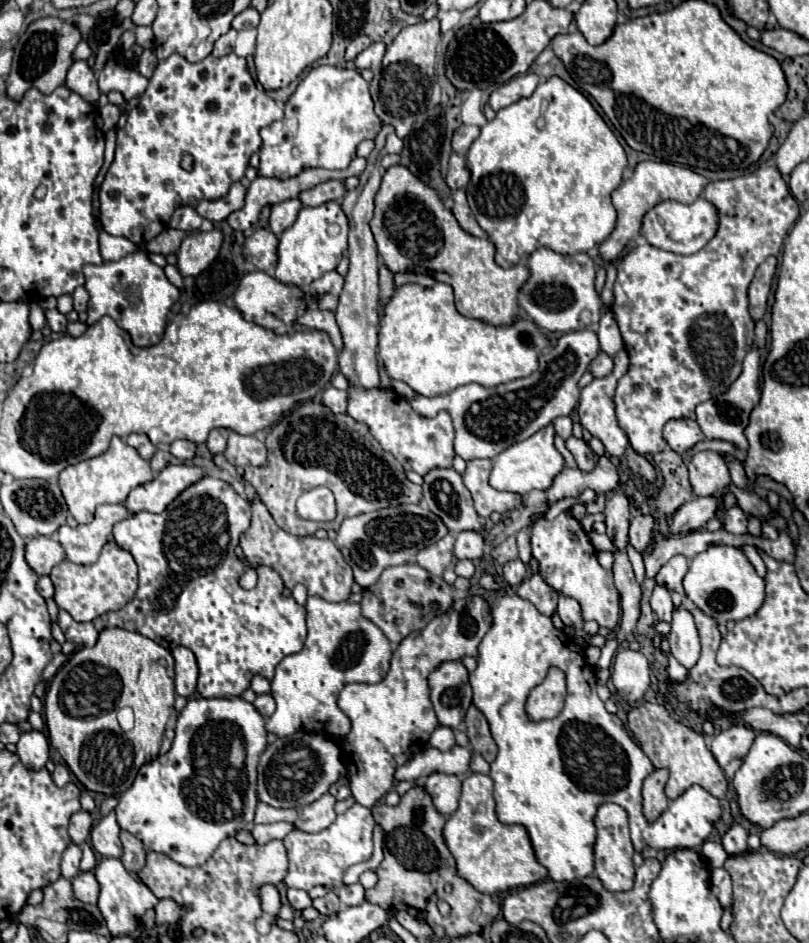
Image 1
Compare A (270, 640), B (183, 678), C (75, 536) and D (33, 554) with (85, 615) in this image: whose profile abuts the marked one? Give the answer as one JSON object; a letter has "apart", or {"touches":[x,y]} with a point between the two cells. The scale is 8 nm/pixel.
{"A":{"touches":[132,558]},"B":"apart","C":{"touches":[90,563]},"D":{"touches":[55,566]}}

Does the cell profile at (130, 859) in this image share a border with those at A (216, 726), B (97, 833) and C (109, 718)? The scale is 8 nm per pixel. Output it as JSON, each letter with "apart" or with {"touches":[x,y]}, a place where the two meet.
{"A":{"touches":[136,837]},"B":{"touches":[121,844]},"C":"apart"}

